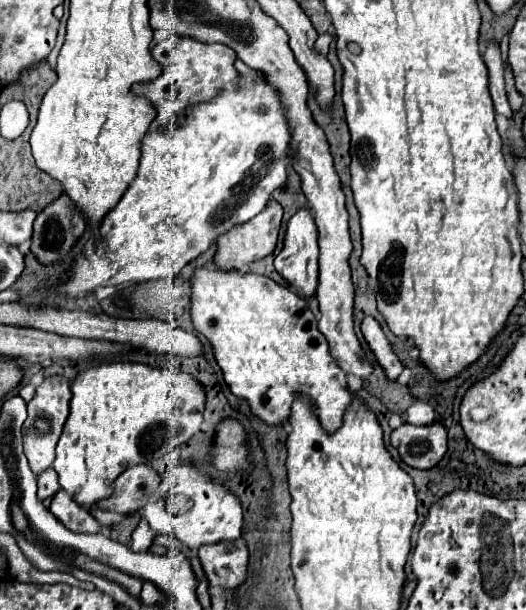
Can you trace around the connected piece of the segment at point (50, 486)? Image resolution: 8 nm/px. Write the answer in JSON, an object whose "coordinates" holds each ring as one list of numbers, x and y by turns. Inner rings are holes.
{"coordinates":[[45,469,37,475,37,483,39,483,39,497,41,499,47,499,47,497,53,497,57,491,59,491,59,477,55,473,55,469]]}

